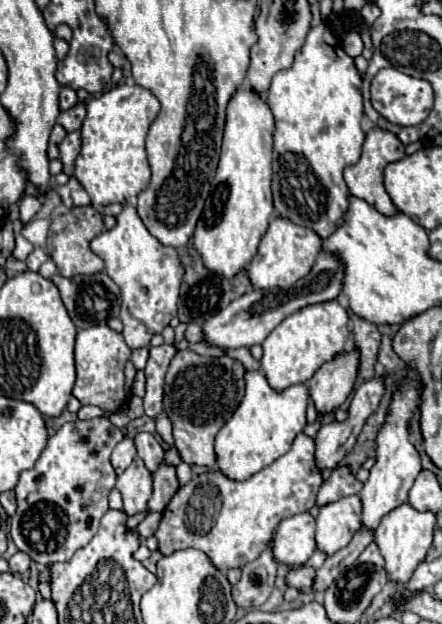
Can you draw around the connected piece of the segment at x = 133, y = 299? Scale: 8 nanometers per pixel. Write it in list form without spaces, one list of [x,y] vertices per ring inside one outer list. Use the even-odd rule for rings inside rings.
[[[127,202],[117,216],[117,224],[93,238],[91,250],[103,258],[109,278],[121,288],[121,320],[125,326],[123,338],[127,346],[149,346],[153,334],[161,334],[169,320],[177,314],[179,284],[183,278],[183,266],[179,262],[177,250],[157,242],[157,238],[151,236],[141,222],[135,206]]]

